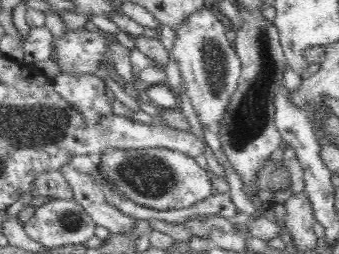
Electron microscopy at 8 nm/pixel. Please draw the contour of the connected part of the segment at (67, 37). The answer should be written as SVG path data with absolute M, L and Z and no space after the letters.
M86 28L67 30L62 37L54 39L54 61L65 73L95 75L101 65L106 65L114 74L113 53L110 42L117 42L113 33L98 30L97 33Z

